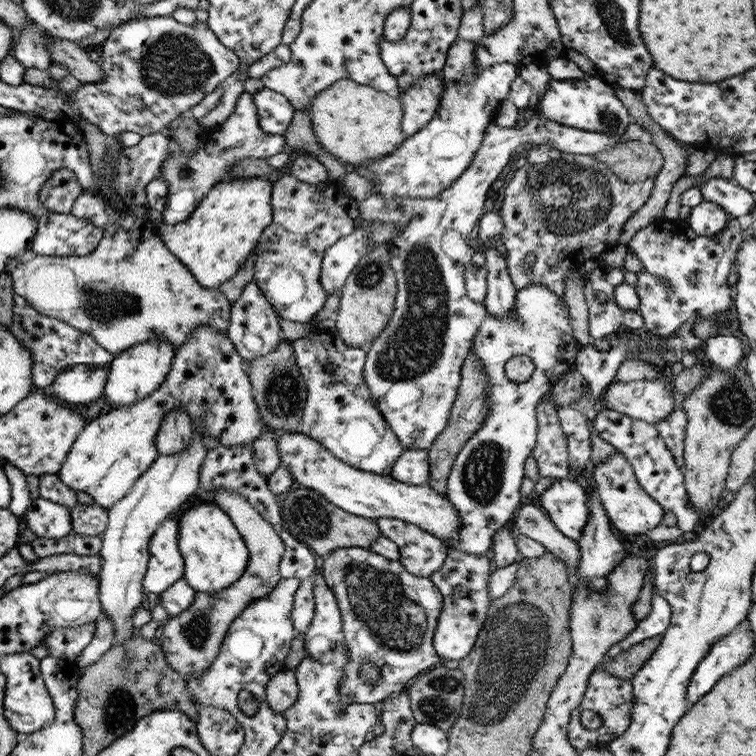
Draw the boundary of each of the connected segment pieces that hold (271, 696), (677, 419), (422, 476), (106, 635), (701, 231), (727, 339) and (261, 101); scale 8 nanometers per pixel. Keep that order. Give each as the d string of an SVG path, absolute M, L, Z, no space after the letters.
M284 670L266 685L267 703L274 712L283 713L297 701L298 691L295 672Z
M672 409L670 415L662 420L659 420L655 425L659 435L664 439L668 450L672 451L676 464L683 470L684 468L684 445L685 432L687 427L688 417L686 413L680 409Z
M405 449L389 474L392 478L410 485L424 485L430 476L427 449Z
M101 614L94 624L95 632L92 640L80 652L78 660L74 661L78 669L84 669L84 667L94 665L94 663L98 662L98 658L110 651L110 647L114 643L116 631L114 631L112 621L106 615Z
M702 201L691 208L689 225L700 236L712 236L719 233L731 216L718 204Z
M720 332L706 338L704 352L711 365L722 370L733 370L737 368L737 362L746 356L747 342L742 337Z
M264 89L254 94L256 107L259 108L260 127L264 133L284 134L294 118L294 108L290 99L275 90Z

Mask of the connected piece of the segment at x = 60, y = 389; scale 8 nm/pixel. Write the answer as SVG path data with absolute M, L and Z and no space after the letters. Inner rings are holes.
M68 365L48 388L61 402L87 407L104 394L108 366Z

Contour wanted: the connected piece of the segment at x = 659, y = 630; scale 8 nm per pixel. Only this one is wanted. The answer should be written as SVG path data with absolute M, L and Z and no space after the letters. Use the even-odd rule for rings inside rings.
M654 594L650 615L637 623L636 629L634 629L634 632L632 632L628 638L611 646L605 662L607 662L609 658L618 657L620 653L628 651L631 646L639 644L648 638L664 635L664 632L670 625L670 616L670 604L662 598L662 596L656 596Z

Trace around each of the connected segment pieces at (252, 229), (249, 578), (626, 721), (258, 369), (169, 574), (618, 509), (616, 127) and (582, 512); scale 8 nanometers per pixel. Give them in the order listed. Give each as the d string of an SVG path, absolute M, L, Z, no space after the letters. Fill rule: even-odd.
M259 177L220 181L186 221L175 225L159 222L157 233L167 244L168 251L195 275L200 286L218 289L248 262L260 237L274 220L273 183L272 178Z
M220 487L213 494L214 502L227 511L247 543L250 560L247 562L246 572L234 586L228 586L228 590L222 590L214 595L198 592L194 604L186 612L180 616L170 616L166 620L166 626L162 630L163 634L158 643L163 646L167 662L184 679L190 675L199 677L202 672L206 672L212 666L212 662L219 657L222 642L230 632L232 622L240 617L252 601L268 597L282 580L279 565L286 553L286 546L274 527L264 520L264 517L245 496L236 491Z
M596 668L589 676L586 692L584 693L581 705L572 711L568 724L568 742L578 753L590 746L608 744L610 741L624 734L630 726L630 717L633 709L633 683L626 679L618 678L602 668ZM585 710L591 710L601 716L602 726L598 730L588 730L582 726L580 719Z
M285 338L284 342L279 342L279 346L270 354L253 358L248 370L250 370L248 375L252 389L255 392L255 402L258 404L259 415L263 422L271 428L298 432L303 422L302 410L305 410L304 404L307 404L307 384L304 384L305 378L302 378L299 365L295 361L291 341Z
M168 519L155 530L150 540L150 561L144 588L160 595L171 589L186 573L186 563L179 550L179 522Z
M620 452L609 454L595 466L592 472L594 486L607 515L616 530L623 536L630 534L646 534L663 522L665 510L652 498L637 481L630 461Z
M600 74L586 79L554 80L551 78L545 90L538 111L539 115L548 121L558 122L572 129L602 132L610 136L621 136L627 131L629 124L634 121L628 114L626 106L616 97L614 87L608 84Z
M569 479L553 480L540 495L540 506L564 536L577 542L590 518L587 493L581 485Z

